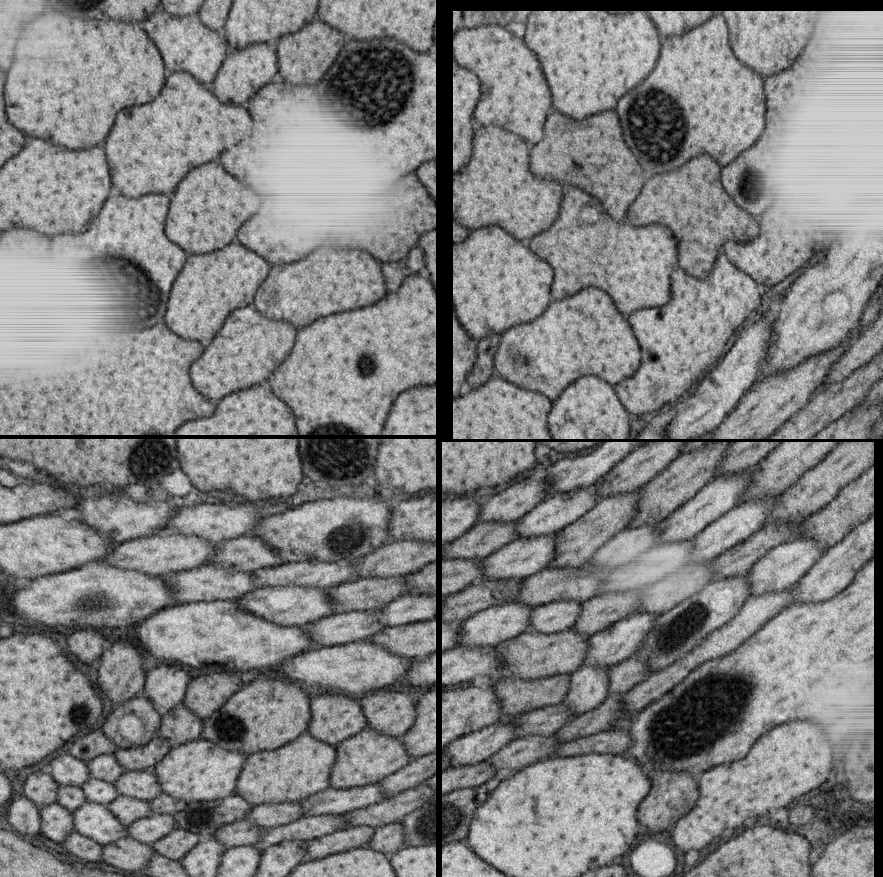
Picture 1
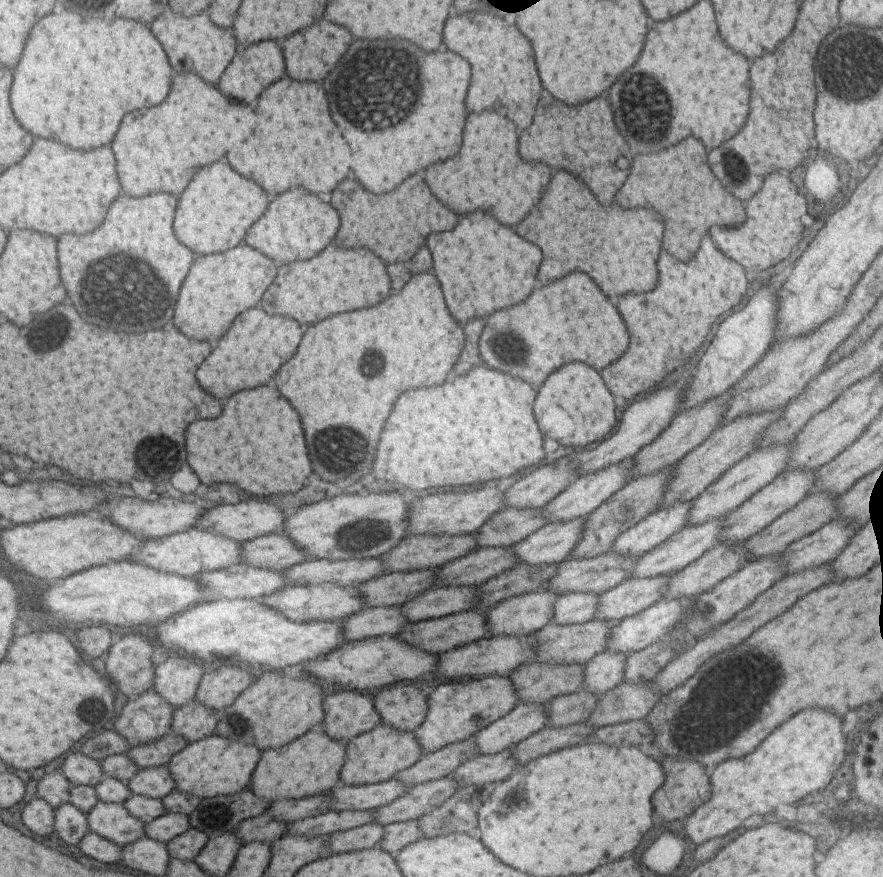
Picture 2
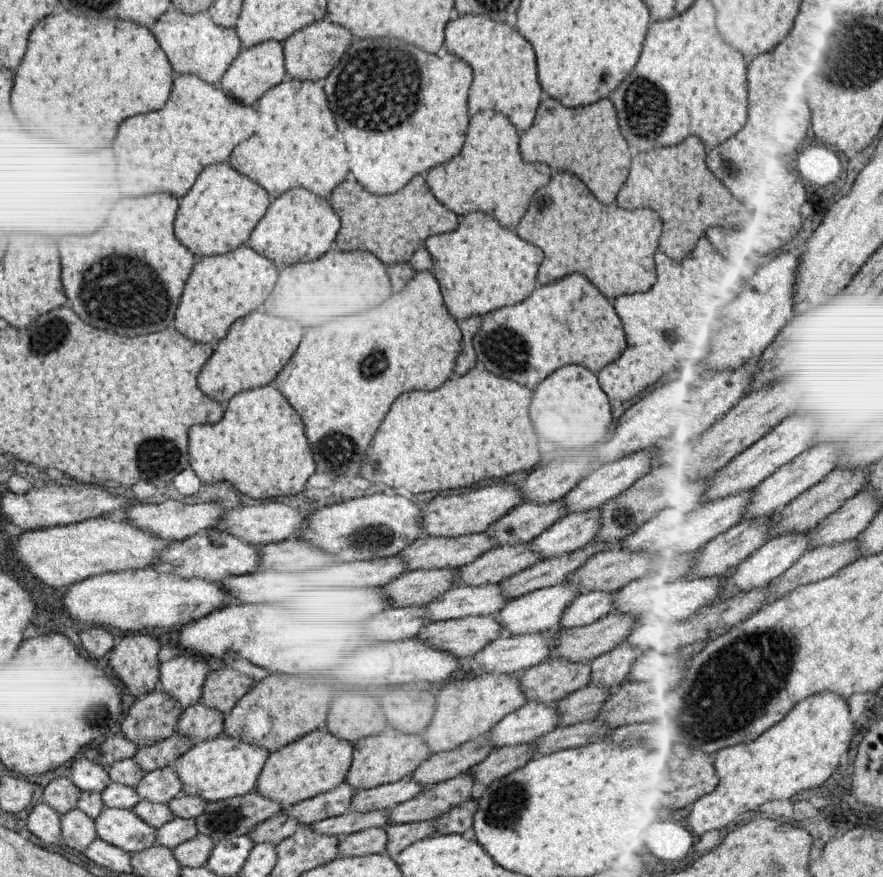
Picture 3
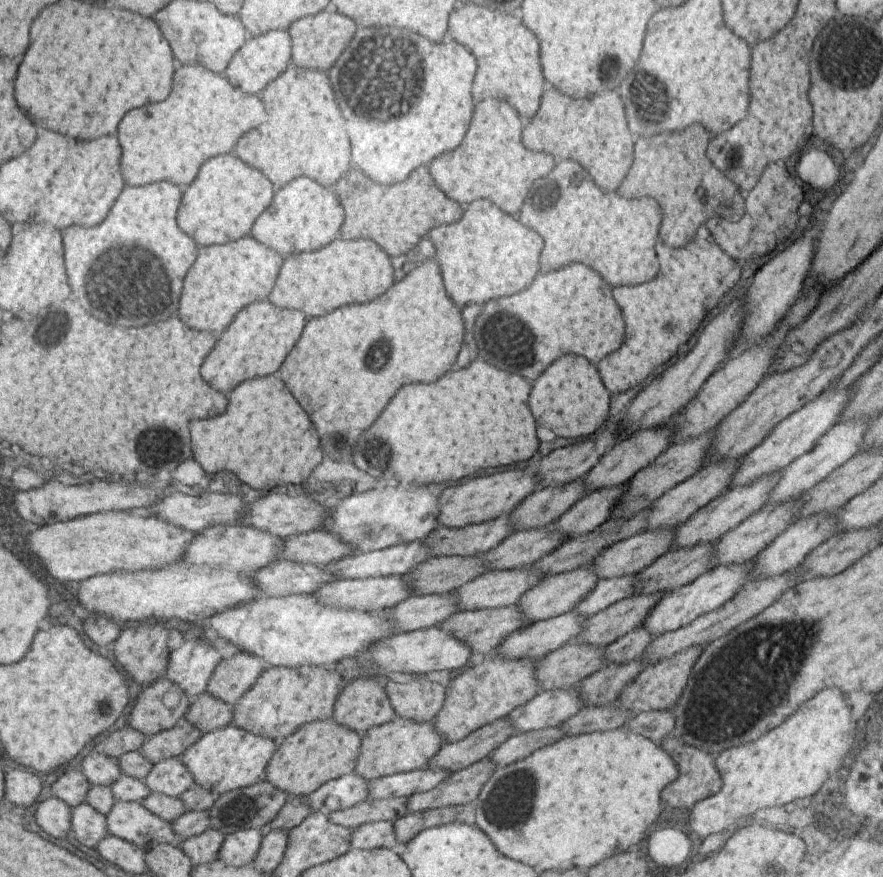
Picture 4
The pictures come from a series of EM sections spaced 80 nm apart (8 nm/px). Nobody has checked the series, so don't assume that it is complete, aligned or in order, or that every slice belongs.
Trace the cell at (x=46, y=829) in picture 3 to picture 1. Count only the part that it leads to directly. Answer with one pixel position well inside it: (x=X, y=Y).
(x=22, y=816)

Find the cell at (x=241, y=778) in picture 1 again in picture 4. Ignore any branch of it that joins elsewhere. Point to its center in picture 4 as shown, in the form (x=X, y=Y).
(x=319, y=752)

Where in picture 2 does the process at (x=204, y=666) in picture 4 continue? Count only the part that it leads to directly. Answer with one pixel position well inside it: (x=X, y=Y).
(x=176, y=680)

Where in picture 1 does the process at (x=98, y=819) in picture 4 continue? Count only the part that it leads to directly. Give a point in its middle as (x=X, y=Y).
(x=56, y=825)

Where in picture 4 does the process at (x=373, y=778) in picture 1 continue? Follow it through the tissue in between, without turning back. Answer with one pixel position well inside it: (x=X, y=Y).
(x=399, y=747)

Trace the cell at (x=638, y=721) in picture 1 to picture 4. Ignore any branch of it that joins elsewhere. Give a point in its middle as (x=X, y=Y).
(x=853, y=631)

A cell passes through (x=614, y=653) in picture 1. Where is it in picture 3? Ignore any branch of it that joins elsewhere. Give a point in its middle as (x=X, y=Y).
(x=674, y=603)

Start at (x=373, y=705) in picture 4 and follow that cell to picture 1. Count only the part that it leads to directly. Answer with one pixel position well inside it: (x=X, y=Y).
(x=332, y=719)

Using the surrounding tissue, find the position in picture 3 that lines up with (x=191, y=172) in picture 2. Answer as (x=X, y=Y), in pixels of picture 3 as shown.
(x=190, y=178)

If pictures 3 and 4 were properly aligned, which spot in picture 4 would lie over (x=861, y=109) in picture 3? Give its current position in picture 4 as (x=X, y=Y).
(x=860, y=115)

